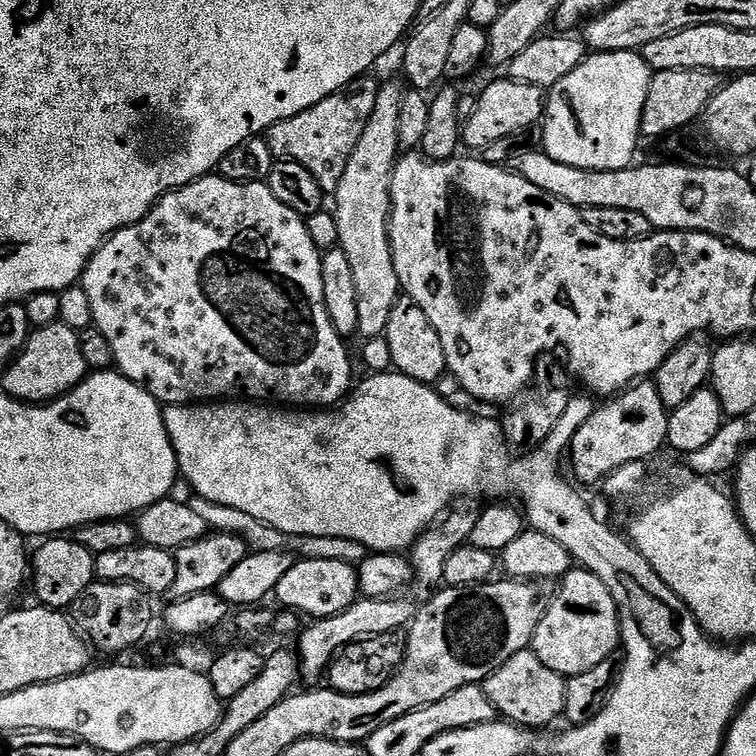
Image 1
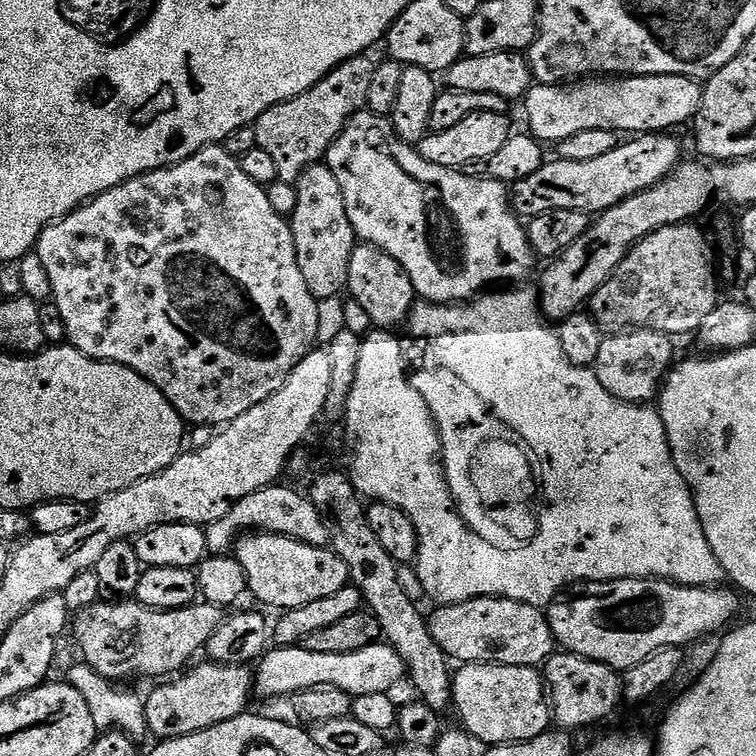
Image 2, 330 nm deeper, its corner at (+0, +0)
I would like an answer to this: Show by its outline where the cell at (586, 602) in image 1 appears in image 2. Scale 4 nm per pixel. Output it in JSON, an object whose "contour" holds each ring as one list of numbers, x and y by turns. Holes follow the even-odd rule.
{"contour":[[655,578,581,582,557,595,547,606,546,615,563,651,627,670,658,650,684,648,711,632,727,629,740,608,739,599,728,586,691,588]]}

